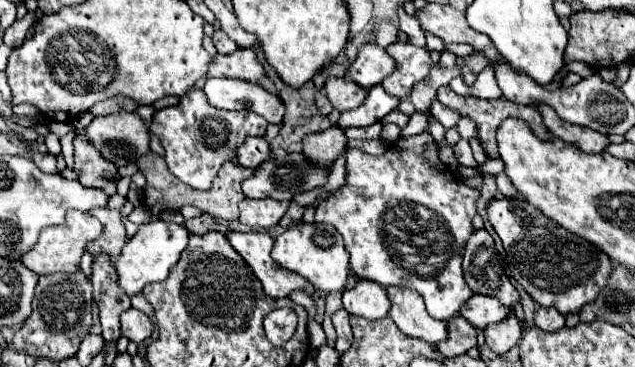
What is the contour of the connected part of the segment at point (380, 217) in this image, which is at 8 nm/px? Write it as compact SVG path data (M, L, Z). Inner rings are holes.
M429 129L415 137L399 137L393 145L387 147L381 157L367 155L359 149L347 149L345 157L347 183L317 207L315 221L329 223L341 233L345 249L349 253L351 269L357 277L375 281L381 287L391 287L387 283L399 283L399 287L417 291L423 297L429 315L439 321L447 321L459 315L461 305L473 295L463 279L461 259L465 243L473 233L471 219L477 213L475 201L479 199L479 191L463 185L447 169L447 165L439 159L439 149ZM417 205L423 205L435 213L435 217L431 219L431 229L421 229L415 211Z

